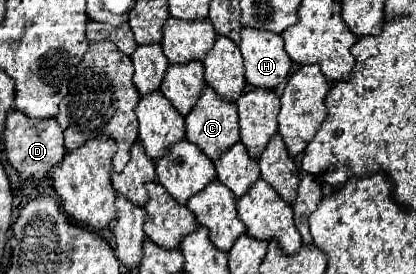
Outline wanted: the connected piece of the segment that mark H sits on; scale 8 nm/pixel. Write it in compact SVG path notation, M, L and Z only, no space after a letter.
M243 29L239 49L245 59L245 79L253 87L277 89L287 79L293 63L285 53L279 35L259 29Z

